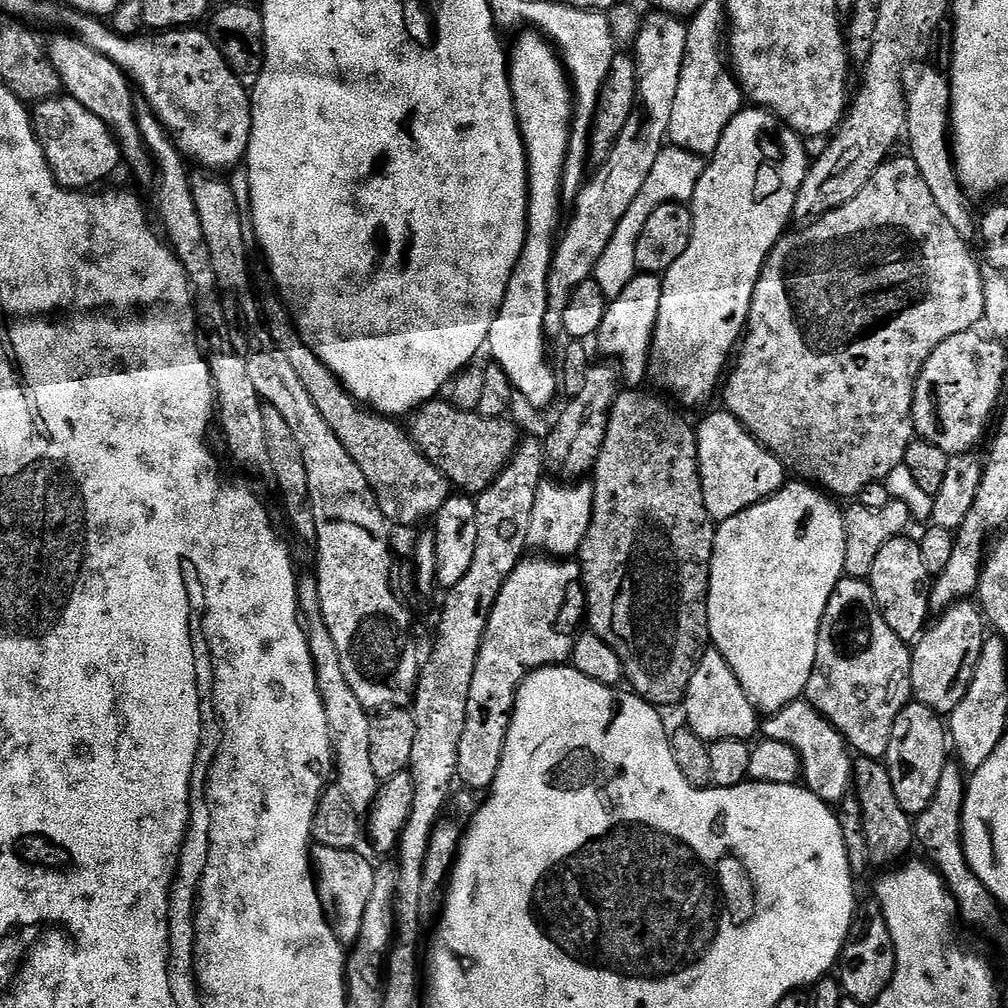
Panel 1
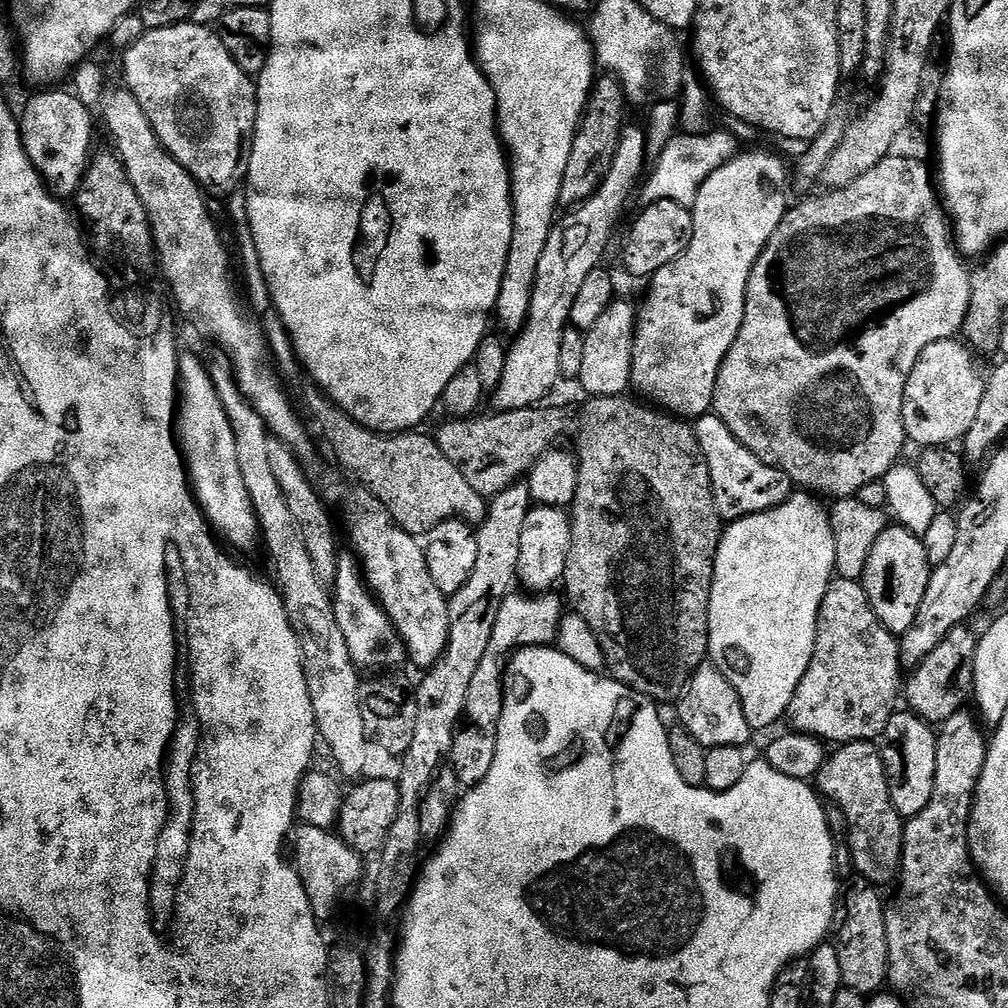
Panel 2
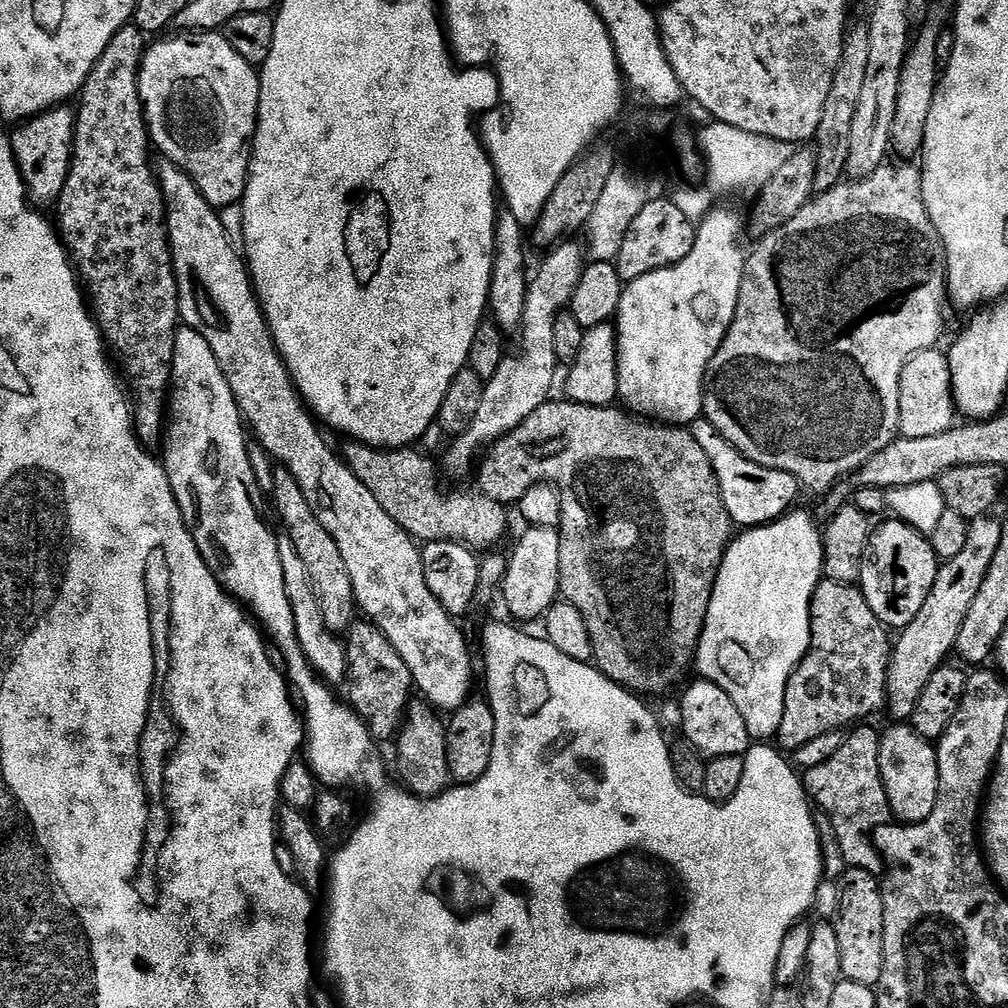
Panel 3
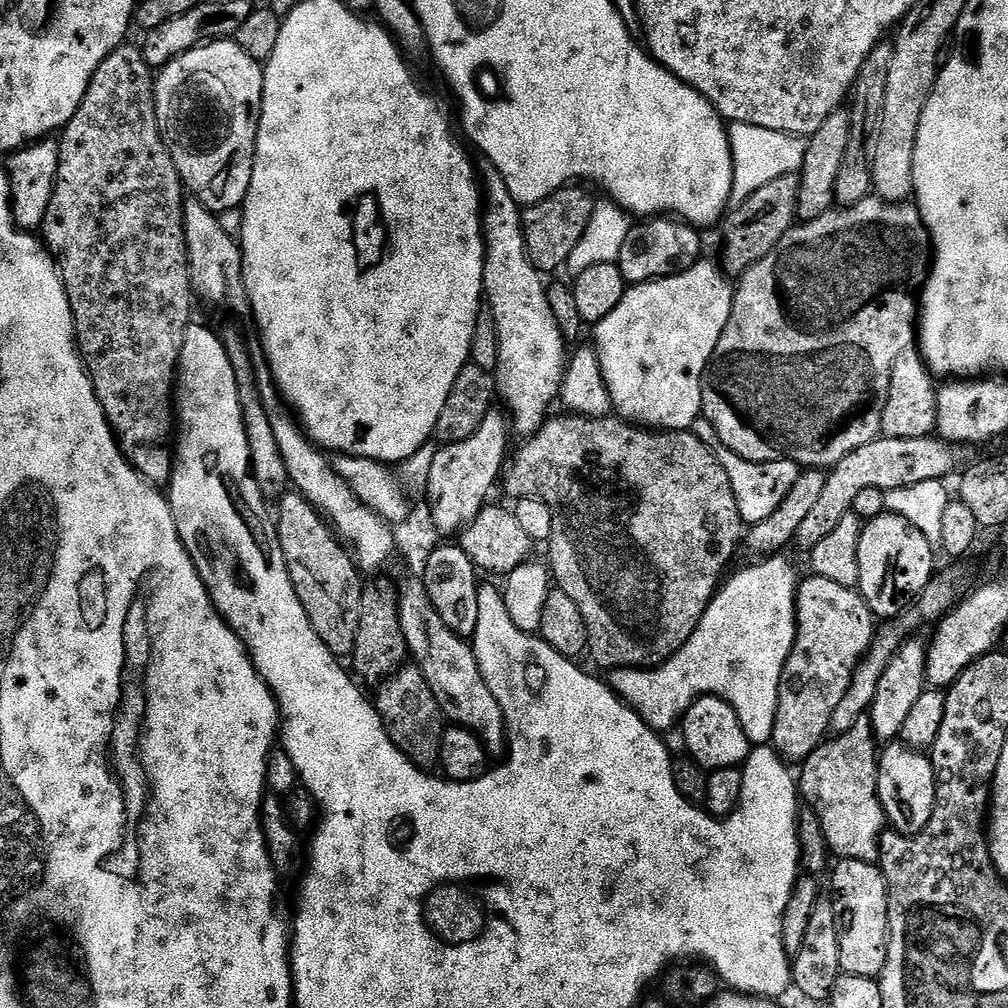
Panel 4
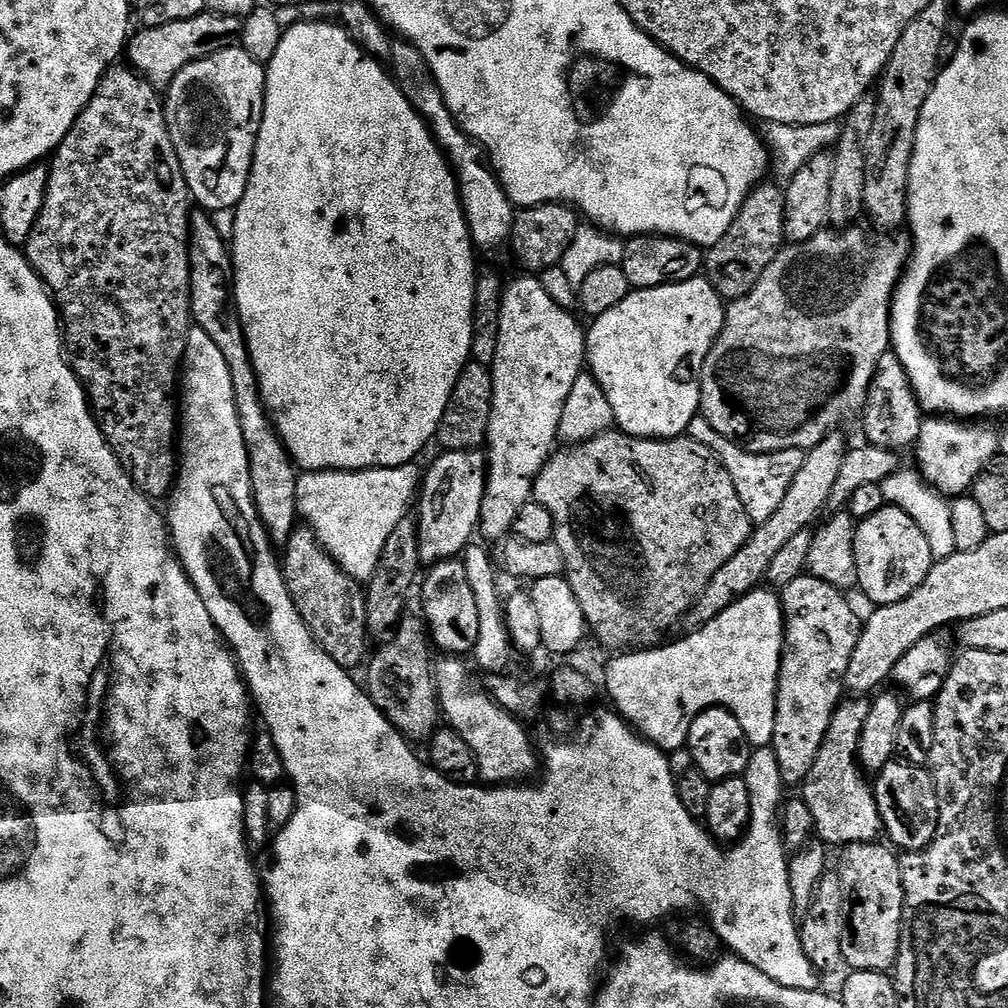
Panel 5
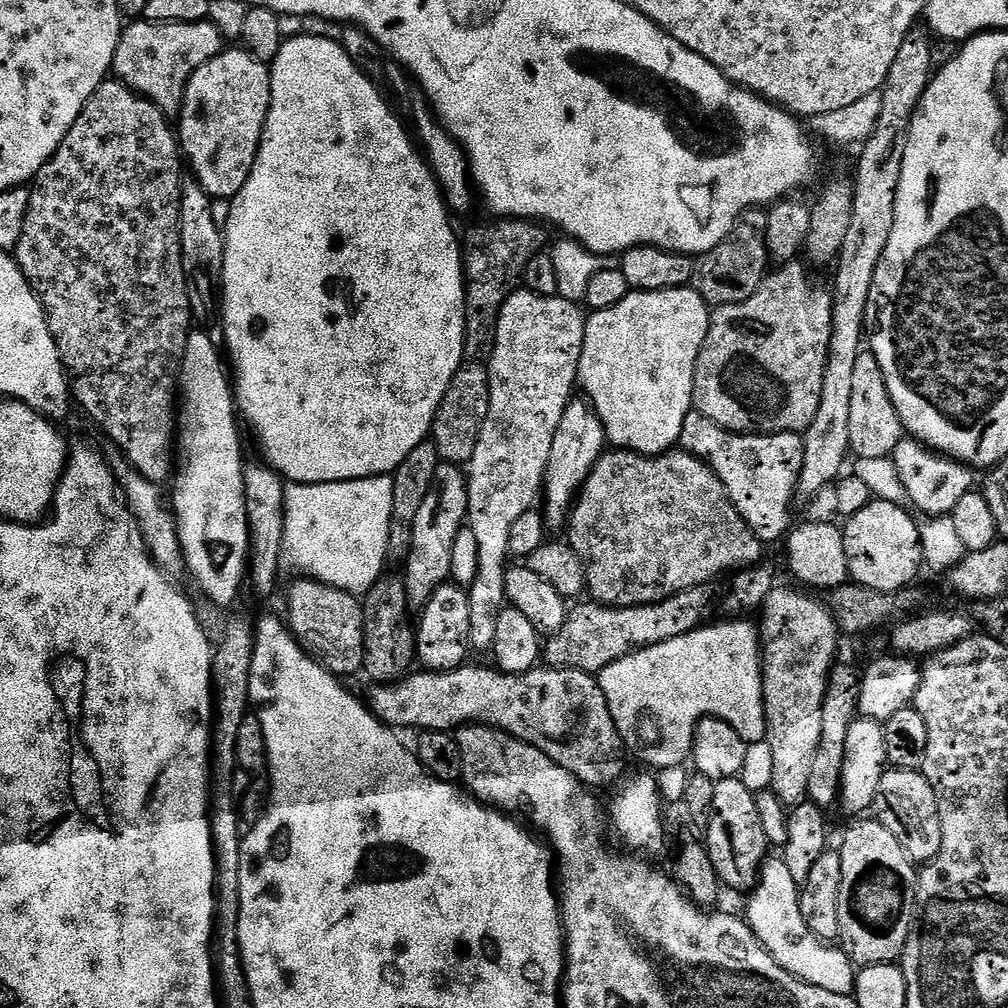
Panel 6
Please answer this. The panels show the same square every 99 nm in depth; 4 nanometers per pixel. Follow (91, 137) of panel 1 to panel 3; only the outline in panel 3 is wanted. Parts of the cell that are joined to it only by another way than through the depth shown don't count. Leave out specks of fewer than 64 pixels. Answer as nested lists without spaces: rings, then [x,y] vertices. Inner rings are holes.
[[[61,106],[50,112],[44,112],[40,116],[33,116],[31,120],[23,121],[11,133],[12,153],[16,159],[24,189],[28,192],[29,201],[37,209],[51,209],[60,201],[62,186],[66,186],[66,178],[70,174],[72,165],[75,129],[75,111],[71,107],[68,109],[68,106]]]

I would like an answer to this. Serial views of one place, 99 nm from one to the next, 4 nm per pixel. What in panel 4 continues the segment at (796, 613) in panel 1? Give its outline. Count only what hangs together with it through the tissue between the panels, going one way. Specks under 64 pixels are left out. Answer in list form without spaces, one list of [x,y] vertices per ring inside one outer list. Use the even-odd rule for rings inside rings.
[[[777,554],[759,562],[752,562],[749,568],[744,568],[741,572],[736,572],[732,577],[729,575],[727,579],[721,583],[717,593],[712,597],[708,604],[708,609],[702,614],[702,622],[698,622],[698,626],[694,630],[694,634],[690,634],[690,638],[686,642],[686,646],[682,646],[682,650],[678,650],[671,658],[664,661],[656,668],[614,668],[611,669],[610,687],[629,708],[633,708],[646,723],[650,725],[658,734],[664,734],[667,728],[672,728],[683,721],[685,714],[690,710],[690,706],[702,696],[718,696],[721,700],[725,700],[727,704],[738,714],[738,718],[742,722],[742,730],[746,730],[746,738],[753,746],[764,746],[771,741],[774,734],[774,718],[778,710],[778,694],[780,693],[780,679],[782,678],[782,670],[786,666],[786,658],[790,654],[790,650],[794,646],[794,638],[796,637],[796,585],[798,583],[798,575],[792,569],[792,564],[787,560],[787,555]]]

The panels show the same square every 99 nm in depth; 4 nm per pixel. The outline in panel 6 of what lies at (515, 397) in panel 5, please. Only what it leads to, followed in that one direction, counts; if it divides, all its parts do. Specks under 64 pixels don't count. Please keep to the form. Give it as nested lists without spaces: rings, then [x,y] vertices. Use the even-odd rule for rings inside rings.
[[[517,290],[513,292],[511,296],[506,298],[506,302],[500,311],[498,326],[496,327],[496,345],[494,346],[494,354],[492,355],[491,360],[487,361],[486,364],[488,370],[488,381],[490,382],[490,410],[486,414],[486,422],[482,426],[482,434],[478,434],[478,446],[474,446],[474,454],[466,465],[466,475],[468,478],[468,519],[466,524],[467,527],[471,528],[475,540],[478,542],[478,574],[474,578],[472,585],[467,589],[468,601],[470,602],[470,645],[473,649],[484,648],[484,650],[491,650],[491,648],[494,646],[494,633],[496,633],[498,630],[498,614],[502,614],[502,610],[508,604],[508,595],[506,594],[506,578],[504,577],[504,573],[507,572],[510,567],[510,529],[514,527],[514,522],[516,519],[518,519],[522,514],[526,514],[526,510],[530,510],[534,507],[534,505],[537,503],[538,497],[541,495],[542,489],[544,487],[544,471],[550,462],[550,445],[554,443],[554,430],[558,430],[558,422],[562,422],[562,414],[566,410],[568,401],[573,399],[574,392],[572,392],[572,387],[575,389],[578,384],[578,366],[580,365],[580,359],[582,358],[582,346],[584,345],[584,322],[586,319],[585,313],[580,313],[580,310],[582,310],[580,304],[572,304],[569,302],[569,300],[564,300],[558,294],[555,296],[540,296],[538,293],[529,290]]]

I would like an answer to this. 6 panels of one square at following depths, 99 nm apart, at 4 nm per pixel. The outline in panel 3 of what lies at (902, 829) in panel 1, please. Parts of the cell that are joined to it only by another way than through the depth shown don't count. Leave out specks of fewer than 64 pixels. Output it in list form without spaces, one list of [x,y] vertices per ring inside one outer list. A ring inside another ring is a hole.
[[[868,726],[852,730],[857,732],[849,731],[842,746],[838,746],[838,751],[831,758],[826,758],[822,766],[814,766],[803,773],[802,783],[809,801],[828,815],[845,865],[848,868],[866,870],[866,874],[880,878],[884,875],[884,860],[876,849],[872,835],[876,833],[878,826],[888,824],[893,815],[886,798],[886,786],[882,782],[880,732],[864,727]]]

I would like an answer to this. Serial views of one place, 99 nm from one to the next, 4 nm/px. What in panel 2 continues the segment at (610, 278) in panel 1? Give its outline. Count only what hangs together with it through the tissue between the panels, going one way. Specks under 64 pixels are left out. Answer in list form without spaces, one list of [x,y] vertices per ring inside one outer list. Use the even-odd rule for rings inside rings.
[[[709,130],[699,132],[697,136],[677,134],[655,161],[656,169],[653,172],[651,169],[643,181],[643,203],[653,204],[654,202],[669,200],[691,208],[698,198],[698,190],[702,186],[702,182],[706,182],[706,178],[710,178],[710,174],[714,174],[714,170],[721,168],[727,160],[737,155],[737,152],[738,140],[733,133],[731,136],[728,132]]]

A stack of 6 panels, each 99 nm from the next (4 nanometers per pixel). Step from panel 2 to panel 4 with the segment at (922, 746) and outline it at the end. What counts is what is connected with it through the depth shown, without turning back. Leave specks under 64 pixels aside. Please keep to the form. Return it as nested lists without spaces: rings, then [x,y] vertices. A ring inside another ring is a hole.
[[[892,742],[878,756],[878,798],[882,802],[885,821],[903,836],[917,836],[930,822],[936,805],[936,771],[931,759],[923,751],[908,747],[903,742]]]

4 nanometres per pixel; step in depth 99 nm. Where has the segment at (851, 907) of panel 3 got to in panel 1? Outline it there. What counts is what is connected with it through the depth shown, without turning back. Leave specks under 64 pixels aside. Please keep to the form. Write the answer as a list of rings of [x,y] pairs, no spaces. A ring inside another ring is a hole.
[[[868,898],[865,904],[863,901],[857,907],[856,917],[852,920],[844,949],[840,951],[838,979],[841,993],[854,998],[854,1002],[862,1002],[865,1006],[875,1005],[877,998],[886,990],[895,973],[894,942],[890,938],[886,918],[875,899]]]

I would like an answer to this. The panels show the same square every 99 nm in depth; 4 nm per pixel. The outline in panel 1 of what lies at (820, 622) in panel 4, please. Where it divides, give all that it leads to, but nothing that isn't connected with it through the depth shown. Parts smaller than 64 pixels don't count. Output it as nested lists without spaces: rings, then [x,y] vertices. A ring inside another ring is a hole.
[[[842,578],[838,586],[834,586],[834,594],[830,594],[830,602],[826,602],[826,610],[822,614],[814,670],[804,696],[814,710],[818,710],[818,714],[822,714],[839,730],[853,753],[869,760],[883,761],[888,755],[894,722],[901,710],[910,703],[911,661],[909,645],[898,638],[890,626],[886,626],[886,618],[882,618],[880,608],[876,605],[871,583],[868,580]]]

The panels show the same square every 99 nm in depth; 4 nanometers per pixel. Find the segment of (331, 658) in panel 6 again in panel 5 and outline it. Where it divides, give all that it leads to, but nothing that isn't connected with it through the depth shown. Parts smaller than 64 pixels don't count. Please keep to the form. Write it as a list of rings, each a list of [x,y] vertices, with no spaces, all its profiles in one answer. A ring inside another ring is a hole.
[[[307,526],[293,529],[287,544],[283,545],[282,567],[290,598],[294,598],[294,606],[298,614],[302,614],[302,622],[306,622],[318,646],[326,650],[326,654],[330,654],[338,666],[349,670],[356,670],[359,664],[361,667],[365,663],[370,641],[366,592],[361,581],[350,578],[350,574],[346,574],[346,570],[342,570],[338,562],[330,558]]]

